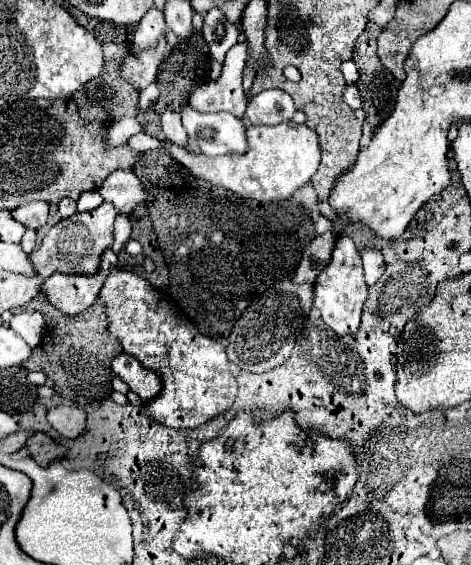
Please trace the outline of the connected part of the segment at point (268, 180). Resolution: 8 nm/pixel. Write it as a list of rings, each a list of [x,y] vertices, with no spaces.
[[[292,120],[276,124],[276,126],[248,126],[246,128],[248,150],[244,154],[226,154],[226,156],[204,156],[190,154],[186,148],[170,141],[160,141],[144,132],[138,132],[128,140],[128,148],[134,152],[146,152],[158,148],[166,148],[169,154],[176,156],[184,166],[198,178],[204,178],[212,184],[232,190],[234,194],[258,200],[258,202],[278,202],[290,198],[298,188],[302,188],[320,166],[320,146],[316,132],[308,130],[306,124],[298,126]]]

